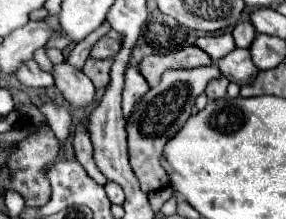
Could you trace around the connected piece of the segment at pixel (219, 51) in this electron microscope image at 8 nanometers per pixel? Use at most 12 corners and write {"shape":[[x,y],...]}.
{"shape":[[199,36],[195,44],[215,62],[235,50],[233,36]]}

